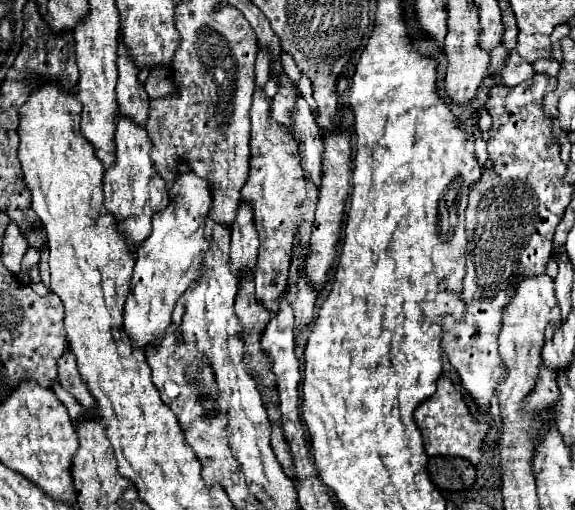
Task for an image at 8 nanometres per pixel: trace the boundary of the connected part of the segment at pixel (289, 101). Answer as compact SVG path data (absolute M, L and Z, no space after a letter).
M282 75L280 89L278 89L276 97L272 99L272 117L276 123L290 127L290 111L294 109L294 99L296 99L294 83L286 75Z

